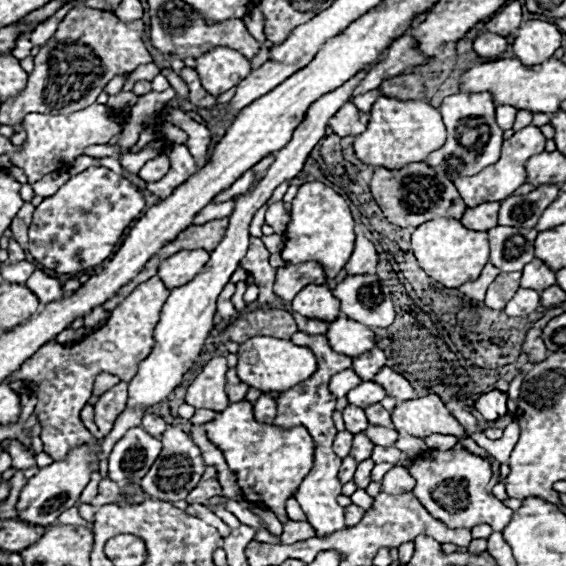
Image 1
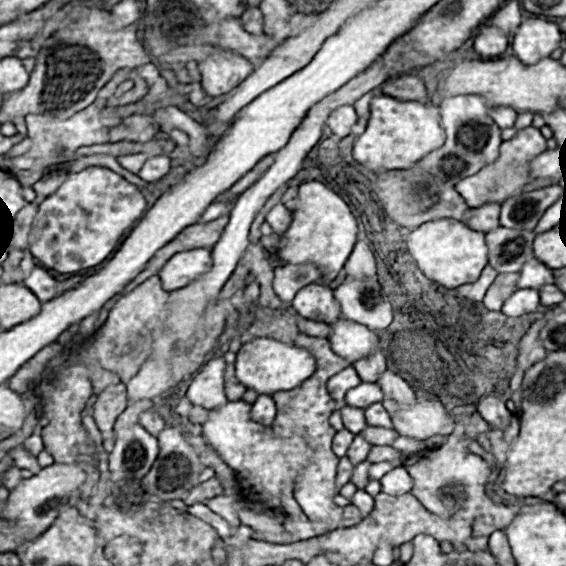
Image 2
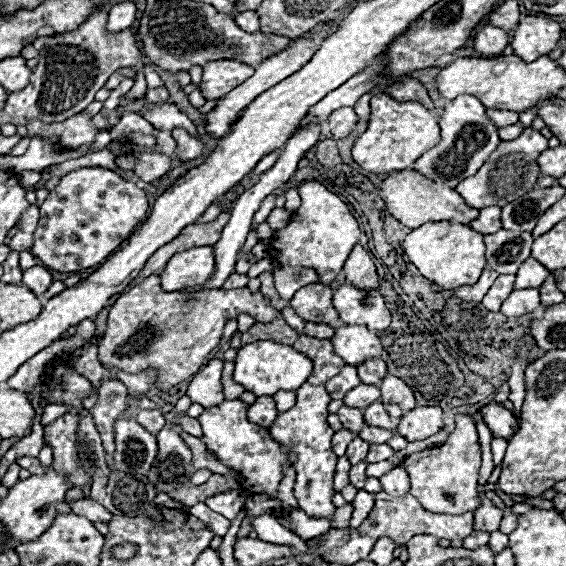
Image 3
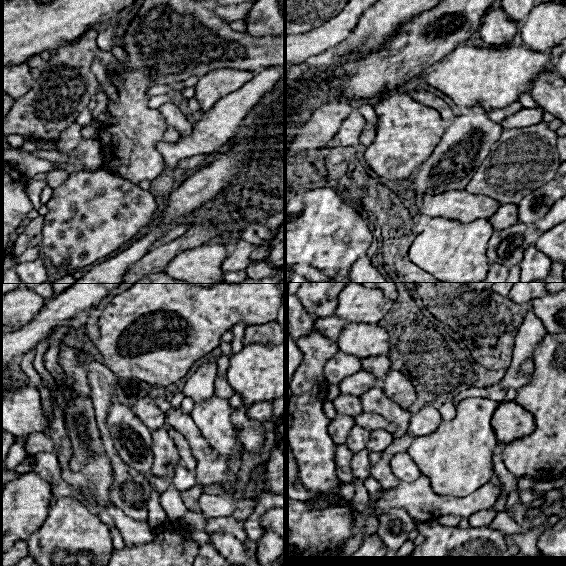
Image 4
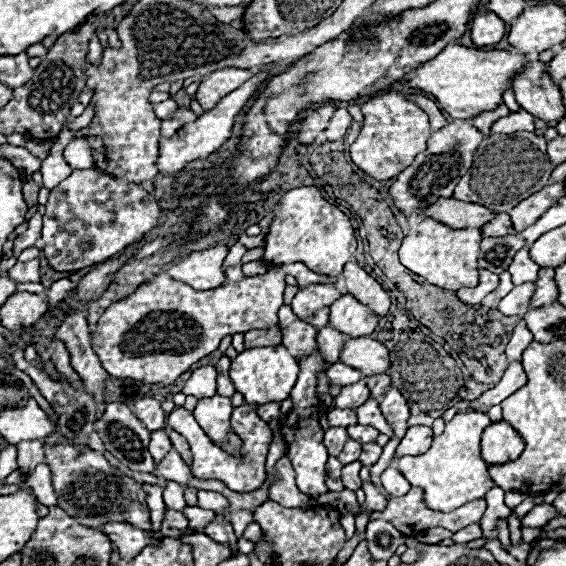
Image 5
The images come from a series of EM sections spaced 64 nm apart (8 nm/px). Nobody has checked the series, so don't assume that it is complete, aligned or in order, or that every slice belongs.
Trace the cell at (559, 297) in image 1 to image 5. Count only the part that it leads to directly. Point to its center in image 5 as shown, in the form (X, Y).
(547, 291)

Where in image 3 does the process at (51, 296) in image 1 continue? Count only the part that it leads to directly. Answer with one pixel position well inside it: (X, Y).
(37, 279)

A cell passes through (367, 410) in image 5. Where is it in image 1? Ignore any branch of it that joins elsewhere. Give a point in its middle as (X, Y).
(377, 415)

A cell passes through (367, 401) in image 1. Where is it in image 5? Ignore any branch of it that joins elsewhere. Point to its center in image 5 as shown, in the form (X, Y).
(352, 396)

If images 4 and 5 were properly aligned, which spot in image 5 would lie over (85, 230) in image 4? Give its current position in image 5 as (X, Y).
(83, 231)

